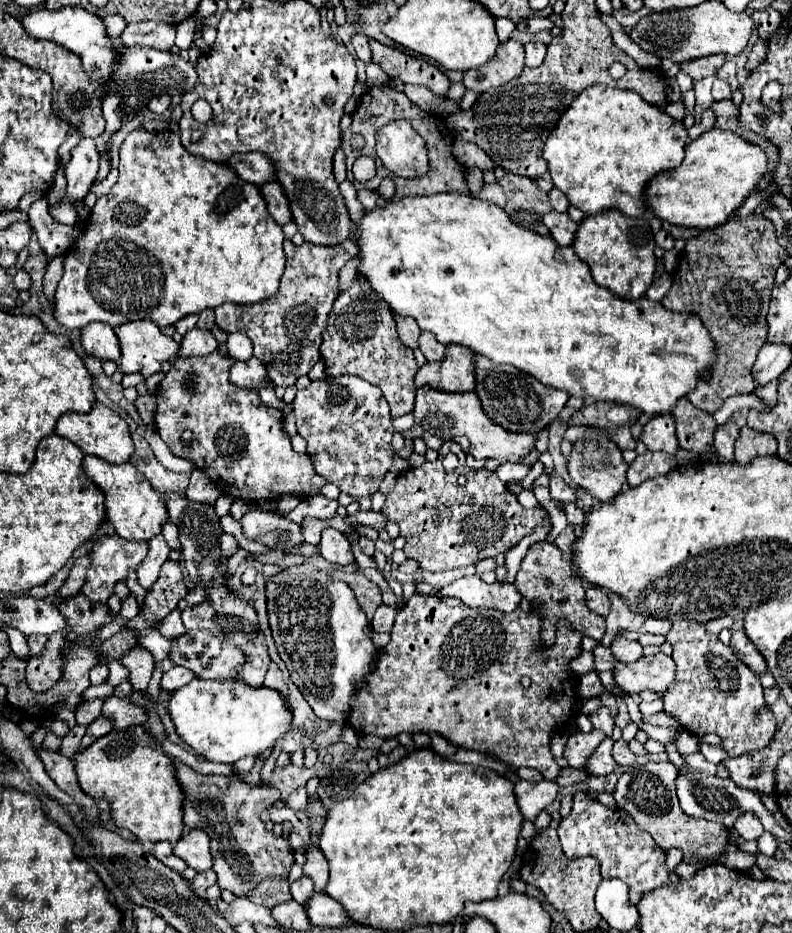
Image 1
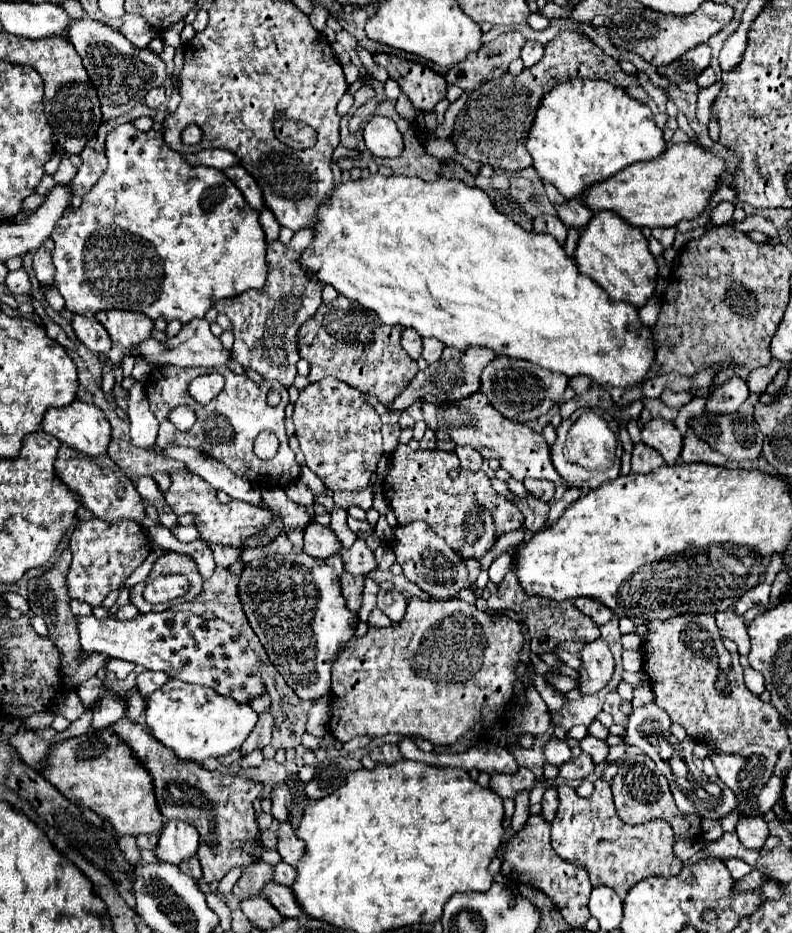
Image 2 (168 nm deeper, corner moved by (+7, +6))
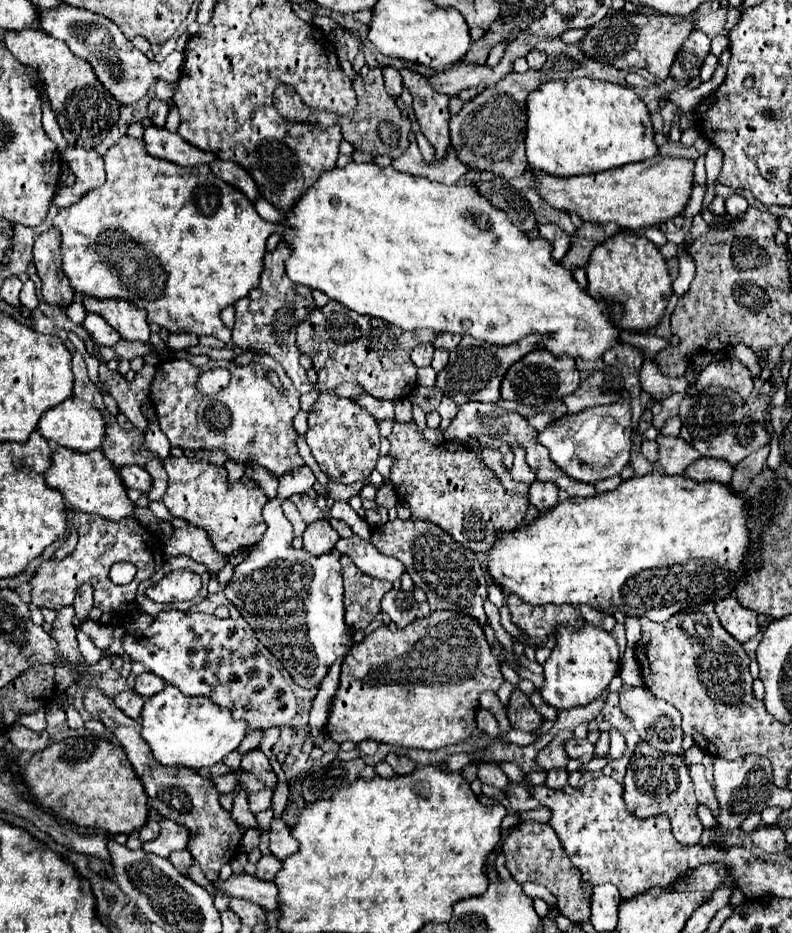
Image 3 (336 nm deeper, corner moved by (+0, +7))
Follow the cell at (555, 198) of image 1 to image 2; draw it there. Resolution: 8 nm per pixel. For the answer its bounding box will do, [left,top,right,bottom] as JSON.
[556,199,594,229]

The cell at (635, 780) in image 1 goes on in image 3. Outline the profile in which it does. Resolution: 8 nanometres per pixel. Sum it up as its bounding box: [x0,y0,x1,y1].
[623,742,703,846]

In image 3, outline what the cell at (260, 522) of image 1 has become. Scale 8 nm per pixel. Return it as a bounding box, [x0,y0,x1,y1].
[163,456,267,556]

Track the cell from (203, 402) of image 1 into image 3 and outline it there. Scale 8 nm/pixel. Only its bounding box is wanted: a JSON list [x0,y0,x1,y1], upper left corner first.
[149,354,305,478]

